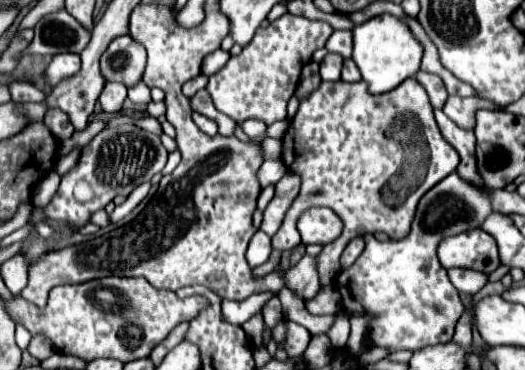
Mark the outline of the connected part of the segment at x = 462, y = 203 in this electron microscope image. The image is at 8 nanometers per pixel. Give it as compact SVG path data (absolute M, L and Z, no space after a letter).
M451 173L421 197L409 235L389 243L365 235L365 251L335 279L343 311L355 317L369 317L361 351L373 347L417 351L425 345L453 339L455 323L465 307L437 259L437 247L445 237L479 229L491 213L495 213L495 209L489 193L457 173Z

